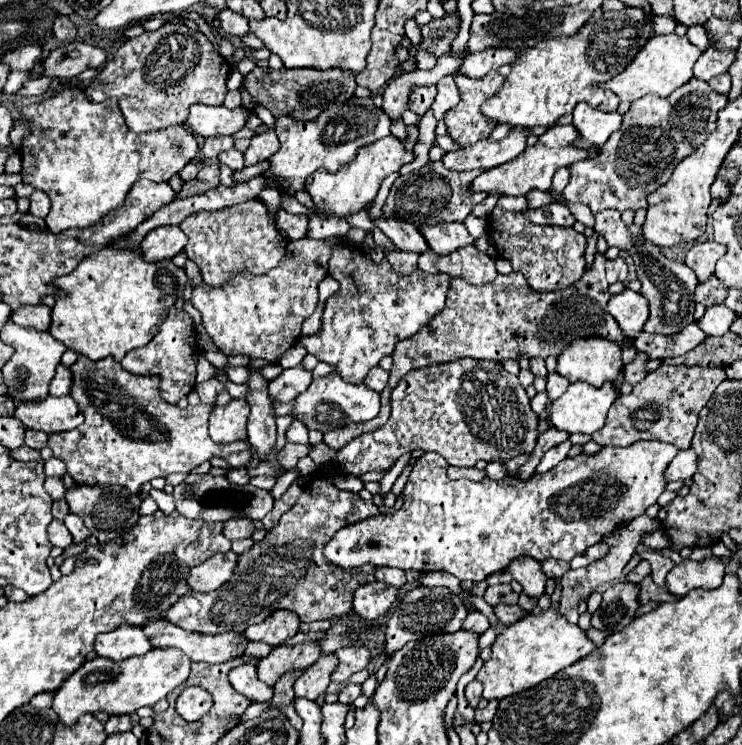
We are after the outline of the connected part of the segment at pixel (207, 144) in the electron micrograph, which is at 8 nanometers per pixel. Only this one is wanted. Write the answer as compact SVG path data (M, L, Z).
M216 136L216 138L206 138L202 148L200 148L200 156L204 158L216 158L220 152L228 150L234 146L232 136Z

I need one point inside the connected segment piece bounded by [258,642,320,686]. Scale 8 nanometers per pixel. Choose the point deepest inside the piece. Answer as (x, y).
(282, 659)

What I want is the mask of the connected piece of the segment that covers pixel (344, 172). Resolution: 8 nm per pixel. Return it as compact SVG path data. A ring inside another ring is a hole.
M390 134L384 140L376 140L376 144L368 144L368 148L360 148L356 160L346 164L342 170L334 174L318 170L316 174L312 174L306 180L306 192L312 196L312 202L318 214L334 216L334 218L348 218L364 210L370 202L374 202L382 180L388 178L392 172L398 172L404 164L412 160L414 160L414 154L408 154L404 144Z

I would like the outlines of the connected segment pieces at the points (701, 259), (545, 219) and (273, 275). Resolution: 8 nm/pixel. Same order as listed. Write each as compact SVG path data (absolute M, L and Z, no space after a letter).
M698 242L686 252L686 266L694 270L698 282L708 280L708 276L714 274L714 266L718 258L724 254L724 246L716 242Z
M552 202L546 204L542 208L528 208L528 212L524 212L524 216L528 216L528 220L532 224L540 224L540 226L574 226L574 216L570 214L568 206L560 204L560 202Z
M336 236L326 240L302 238L288 244L284 260L280 260L280 264L268 274L240 274L222 288L212 288L206 284L196 286L190 302L196 310L200 310L204 328L212 342L226 356L244 354L250 358L278 362L282 354L298 342L302 322L316 308L318 284L328 274L328 260L336 240Z

